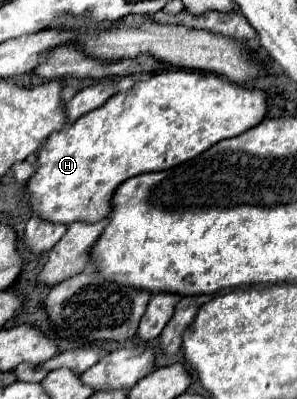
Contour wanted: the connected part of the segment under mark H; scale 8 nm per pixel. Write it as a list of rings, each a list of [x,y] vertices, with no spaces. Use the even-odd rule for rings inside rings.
[[[163,70],[153,74],[149,80],[137,82],[125,94],[117,92],[111,96],[97,112],[81,116],[73,126],[63,128],[47,138],[47,144],[39,150],[39,170],[29,178],[27,192],[31,196],[31,206],[37,216],[55,224],[73,222],[99,222],[111,212],[111,198],[119,184],[127,178],[159,172],[179,166],[217,142],[243,134],[245,130],[257,126],[267,114],[267,94],[259,88],[247,88],[243,84],[233,84],[217,74],[205,74],[197,70]]]

